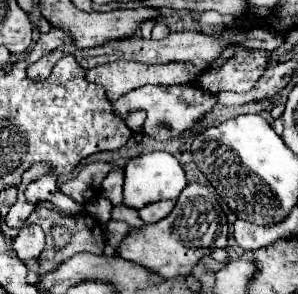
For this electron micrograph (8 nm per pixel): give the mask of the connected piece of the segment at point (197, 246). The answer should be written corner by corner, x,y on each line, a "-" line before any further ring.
188,184
178,196
172,214
156,224
132,228
126,234
118,246
118,256
130,262
140,262
140,266
148,266
148,270
156,270
156,274
164,278
188,276
202,256
210,254
214,248
224,248
228,242
226,214
222,212
216,196
218,194
212,190
212,186

